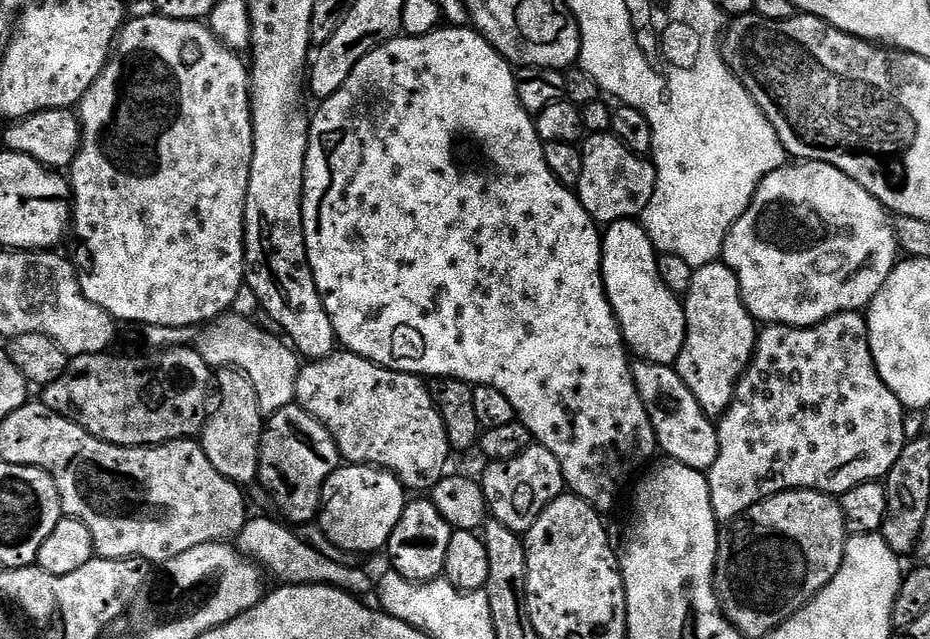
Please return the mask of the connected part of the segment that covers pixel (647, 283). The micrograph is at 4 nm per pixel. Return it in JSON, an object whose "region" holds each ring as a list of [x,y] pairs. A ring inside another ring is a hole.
{"region":[[[635,219],[616,220],[603,229],[600,245],[600,275],[604,278],[604,292],[608,296],[616,321],[620,323],[620,333],[624,335],[625,345],[635,355],[637,352],[640,355],[637,357],[641,361],[672,366],[675,365],[684,345],[686,318],[681,297],[669,290],[666,282],[662,282],[662,278],[658,274],[657,255],[657,249],[653,248],[652,239],[648,237],[643,223],[637,222]]]}

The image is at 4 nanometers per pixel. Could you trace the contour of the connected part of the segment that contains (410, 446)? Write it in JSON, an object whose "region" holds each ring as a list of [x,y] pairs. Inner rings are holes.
{"region":[[[337,350],[331,356],[326,356],[322,360],[314,360],[305,363],[301,367],[300,373],[296,378],[296,400],[303,407],[307,408],[317,420],[320,421],[323,427],[327,428],[332,433],[332,439],[336,441],[336,447],[339,448],[341,457],[345,461],[353,464],[374,464],[382,468],[387,468],[389,471],[396,473],[401,480],[411,482],[411,480],[420,480],[423,476],[428,476],[431,472],[439,473],[444,463],[448,460],[448,452],[450,453],[450,445],[448,435],[446,434],[446,426],[444,419],[437,405],[433,389],[427,388],[425,381],[421,377],[413,374],[408,370],[397,370],[392,366],[376,364],[372,360],[367,360],[361,356],[356,356],[353,352],[347,350]]]}

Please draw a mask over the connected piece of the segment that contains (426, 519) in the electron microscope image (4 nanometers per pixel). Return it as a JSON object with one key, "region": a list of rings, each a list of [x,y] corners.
{"region":[[[409,499],[404,505],[404,513],[394,526],[386,545],[386,553],[392,559],[391,567],[408,580],[427,582],[445,575],[444,563],[454,529],[438,514],[431,499]]]}

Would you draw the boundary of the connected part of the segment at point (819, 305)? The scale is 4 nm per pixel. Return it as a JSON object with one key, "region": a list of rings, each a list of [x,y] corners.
{"region":[[[776,200],[776,204],[766,206],[764,210],[747,209],[732,223],[732,229],[724,240],[722,260],[736,276],[748,313],[757,321],[789,324],[792,328],[811,328],[837,312],[860,310],[871,304],[898,263],[898,256],[888,258],[888,250],[870,250],[870,254],[858,262],[852,260],[854,252],[858,250],[836,250],[822,242],[820,232],[804,204]]]}

